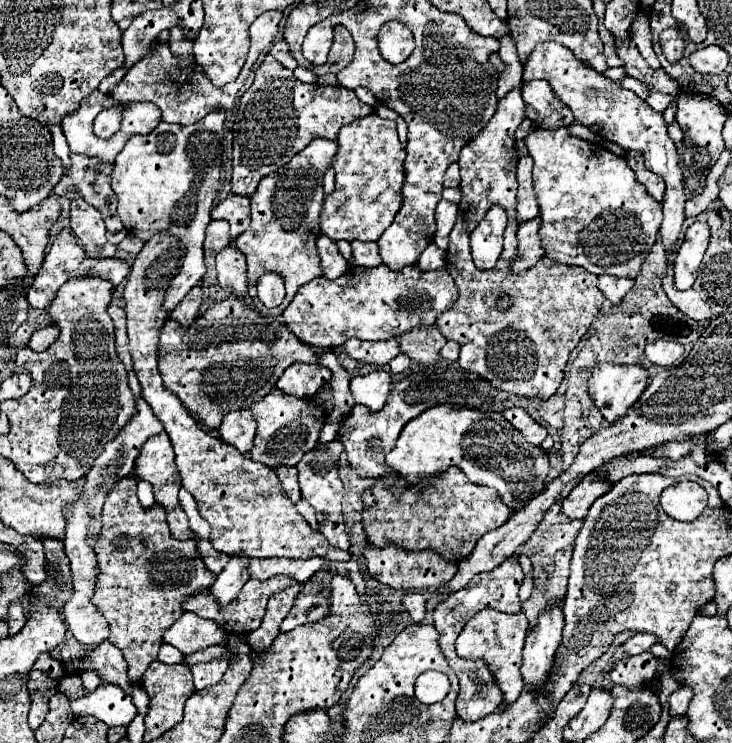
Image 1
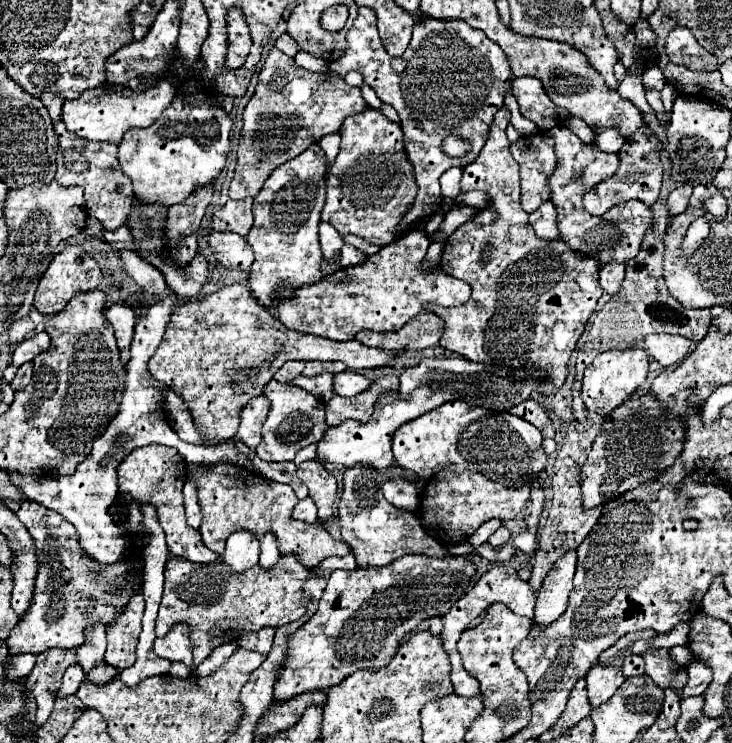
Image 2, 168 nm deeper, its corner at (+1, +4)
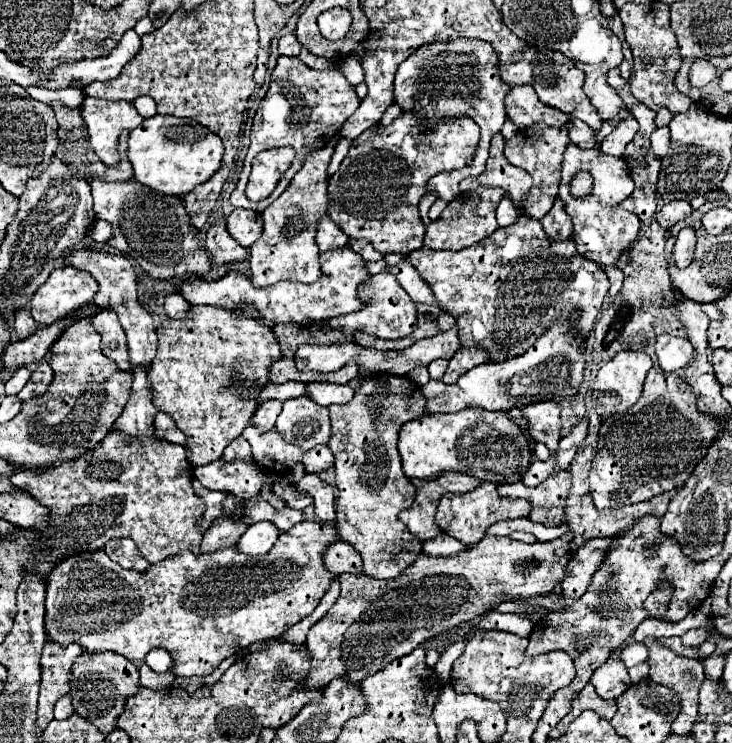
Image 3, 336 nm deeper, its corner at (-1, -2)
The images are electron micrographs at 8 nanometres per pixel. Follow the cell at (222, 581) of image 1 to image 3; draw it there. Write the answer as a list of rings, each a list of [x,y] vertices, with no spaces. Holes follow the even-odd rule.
[[[260,521],[248,527],[248,531],[240,537],[238,547],[246,555],[264,555],[278,541],[278,535],[280,535],[280,529],[274,523]]]

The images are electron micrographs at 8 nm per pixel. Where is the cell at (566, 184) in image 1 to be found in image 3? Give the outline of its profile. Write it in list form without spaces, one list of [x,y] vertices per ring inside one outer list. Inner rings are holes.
[[[574,143],[568,145],[564,153],[564,163],[562,163],[562,183],[560,183],[560,199],[566,205],[566,213],[570,215],[574,223],[574,241],[576,249],[582,257],[598,263],[600,267],[616,265],[620,259],[622,251],[638,237],[640,231],[640,219],[626,211],[620,209],[618,205],[626,199],[634,190],[634,181],[632,180],[626,161],[620,157],[610,157],[604,155],[596,149],[580,149]],[[586,171],[592,175],[592,191],[586,197],[574,197],[570,193],[570,179],[574,179],[576,173]]]

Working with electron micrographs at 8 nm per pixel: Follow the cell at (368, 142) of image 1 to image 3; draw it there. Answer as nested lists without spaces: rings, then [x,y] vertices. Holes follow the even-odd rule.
[[[402,111],[390,125],[374,125],[356,137],[340,169],[328,181],[328,215],[350,239],[368,239],[380,253],[408,255],[424,243],[424,223],[418,213],[428,179],[442,171],[470,165],[480,129],[464,115],[426,127],[422,115]]]

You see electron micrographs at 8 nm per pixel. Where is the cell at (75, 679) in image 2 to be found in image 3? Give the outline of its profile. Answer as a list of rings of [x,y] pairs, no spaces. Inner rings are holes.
[[[64,695],[64,697],[56,703],[56,707],[54,707],[54,719],[66,719],[66,717],[70,717],[70,715],[72,715],[72,701],[70,701],[68,695]]]

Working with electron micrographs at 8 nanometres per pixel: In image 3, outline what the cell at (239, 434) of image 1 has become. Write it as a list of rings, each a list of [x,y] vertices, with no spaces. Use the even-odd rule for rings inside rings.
[[[264,401],[262,405],[258,405],[252,421],[258,429],[262,431],[270,431],[276,423],[276,417],[280,415],[280,409],[282,409],[282,401]]]

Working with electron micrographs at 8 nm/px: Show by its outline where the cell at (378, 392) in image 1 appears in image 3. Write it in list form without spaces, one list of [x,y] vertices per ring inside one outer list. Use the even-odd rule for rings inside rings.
[[[308,383],[306,397],[314,399],[314,403],[318,405],[348,403],[354,397],[354,389],[350,385],[336,385],[336,383]]]

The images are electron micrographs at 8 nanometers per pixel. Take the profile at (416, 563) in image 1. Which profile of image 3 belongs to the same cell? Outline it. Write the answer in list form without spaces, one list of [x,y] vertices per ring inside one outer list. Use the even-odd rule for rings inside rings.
[[[374,373],[356,389],[350,403],[330,405],[328,409],[332,419],[332,437],[328,445],[336,459],[338,535],[362,555],[366,575],[374,579],[392,579],[422,553],[420,539],[398,519],[398,513],[414,503],[416,489],[410,479],[404,477],[396,441],[400,425],[424,415],[426,399],[420,385],[408,377]]]

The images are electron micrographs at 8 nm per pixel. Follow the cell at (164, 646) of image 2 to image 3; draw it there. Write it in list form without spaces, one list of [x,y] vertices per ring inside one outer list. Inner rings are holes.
[[[152,649],[152,651],[146,655],[144,663],[146,663],[152,671],[164,673],[164,671],[172,669],[172,663],[174,663],[174,661],[172,661],[172,657],[170,657],[168,651],[164,651],[164,649]]]

